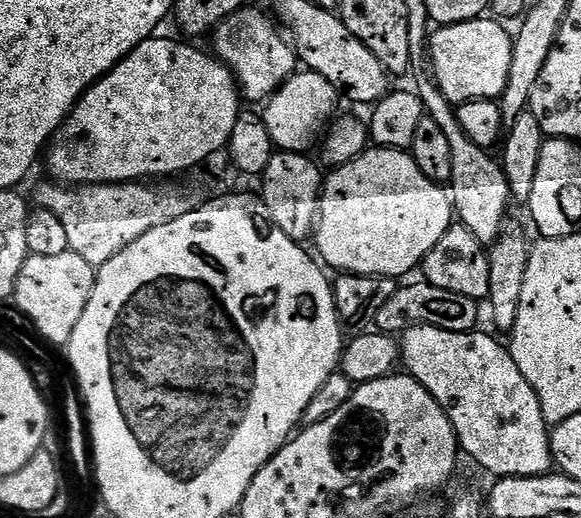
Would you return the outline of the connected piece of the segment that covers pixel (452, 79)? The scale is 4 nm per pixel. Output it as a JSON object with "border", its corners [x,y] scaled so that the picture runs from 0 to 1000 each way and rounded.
{"border":[[[824,35],[756,52],[740,73],[740,127],[754,170],[776,201],[857,193],[874,166],[885,81],[855,37]]]}

